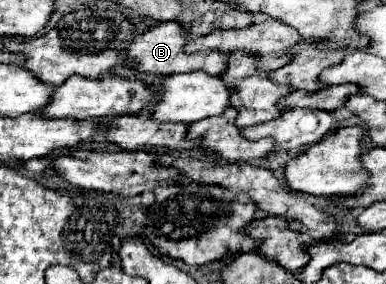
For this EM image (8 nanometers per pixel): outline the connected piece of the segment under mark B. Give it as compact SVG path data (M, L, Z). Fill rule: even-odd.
M160 23L152 29L148 29L142 35L136 35L134 41L128 45L126 53L128 57L132 57L134 67L142 73L154 73L154 75L172 75L172 73L190 73L190 71L206 71L208 75L220 75L226 69L228 63L228 55L220 53L220 51L200 51L194 55L186 55L182 51L184 43L186 43L186 29L182 31L182 27L178 23Z

